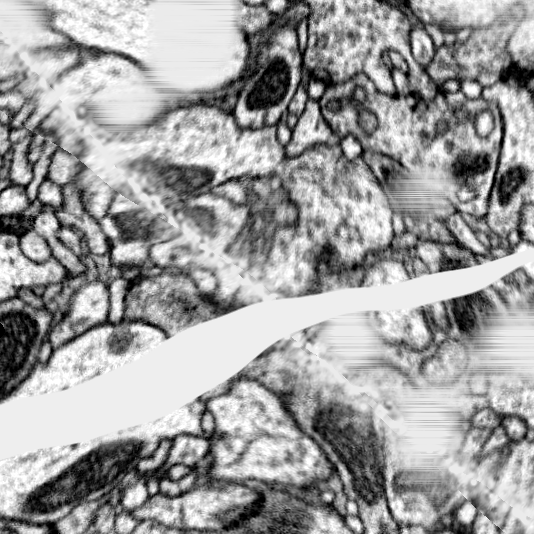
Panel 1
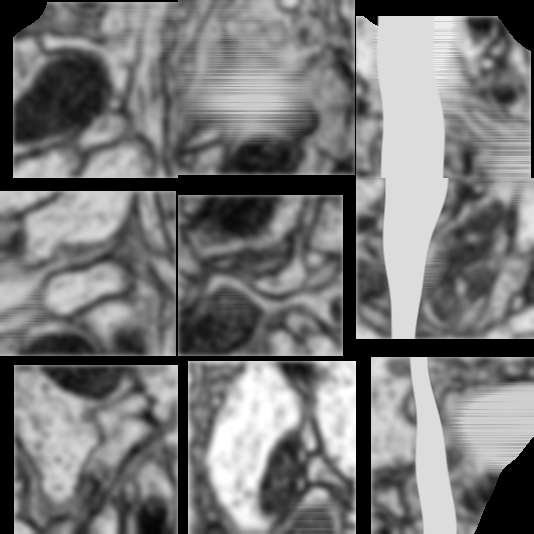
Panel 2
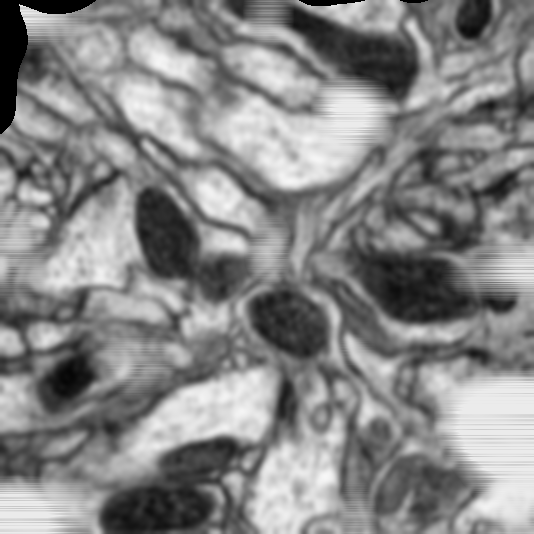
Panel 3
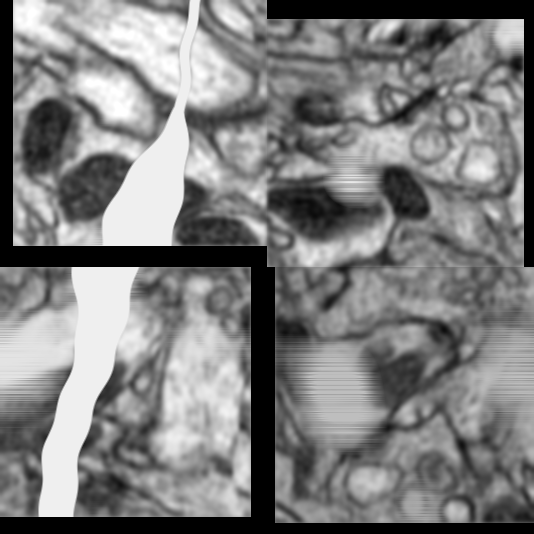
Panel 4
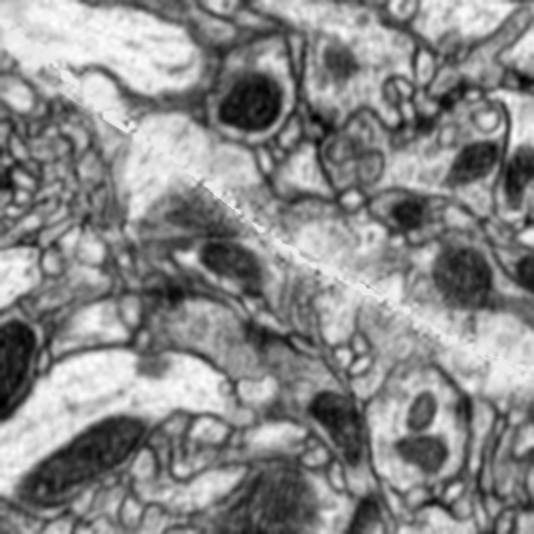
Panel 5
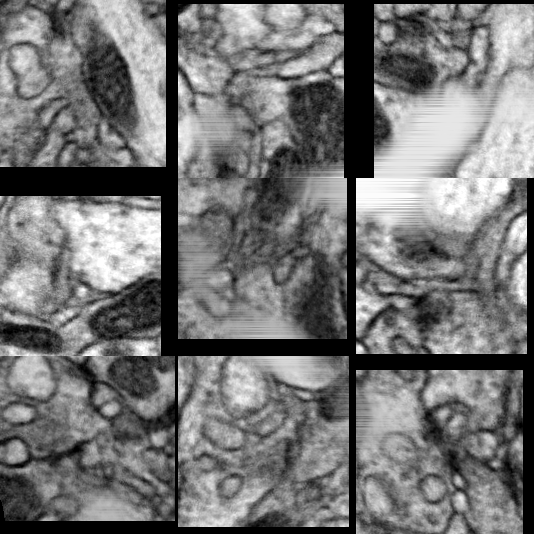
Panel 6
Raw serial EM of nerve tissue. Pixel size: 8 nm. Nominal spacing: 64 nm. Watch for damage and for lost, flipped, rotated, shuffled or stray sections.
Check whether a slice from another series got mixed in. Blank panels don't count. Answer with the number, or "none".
none

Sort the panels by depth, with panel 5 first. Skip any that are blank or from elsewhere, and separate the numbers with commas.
5, 1, 6, 4, 3, 2

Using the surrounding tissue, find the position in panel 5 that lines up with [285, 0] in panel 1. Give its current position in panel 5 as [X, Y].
[272, 21]

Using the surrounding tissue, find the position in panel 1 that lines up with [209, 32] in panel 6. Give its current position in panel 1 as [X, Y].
[58, 295]

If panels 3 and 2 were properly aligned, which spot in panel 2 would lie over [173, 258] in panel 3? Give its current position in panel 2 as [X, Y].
[98, 371]

